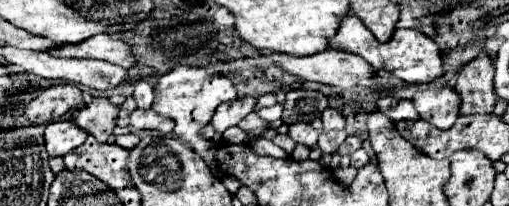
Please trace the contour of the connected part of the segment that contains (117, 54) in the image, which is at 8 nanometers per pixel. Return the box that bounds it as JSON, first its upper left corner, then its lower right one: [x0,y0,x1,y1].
[50,35,136,67]

